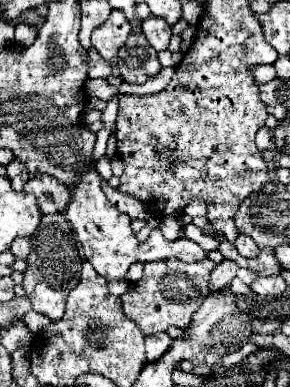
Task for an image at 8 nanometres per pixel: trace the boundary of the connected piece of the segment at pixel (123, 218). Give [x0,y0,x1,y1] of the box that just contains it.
[66,170,208,280]

